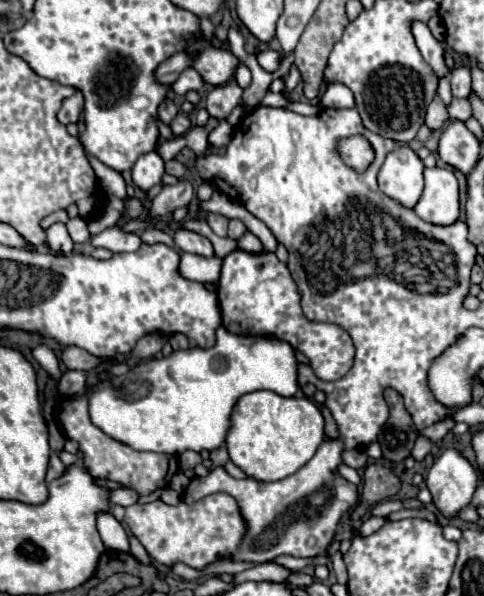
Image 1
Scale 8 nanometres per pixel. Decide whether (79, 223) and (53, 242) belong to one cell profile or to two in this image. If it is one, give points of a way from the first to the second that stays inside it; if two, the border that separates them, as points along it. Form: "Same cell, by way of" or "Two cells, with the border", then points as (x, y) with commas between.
Two cells, with the border (66, 223), (66, 228), (68, 229), (70, 238), (72, 238), (77, 247)

